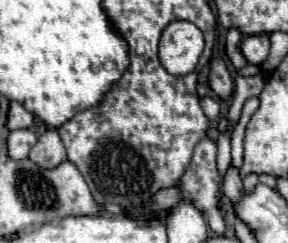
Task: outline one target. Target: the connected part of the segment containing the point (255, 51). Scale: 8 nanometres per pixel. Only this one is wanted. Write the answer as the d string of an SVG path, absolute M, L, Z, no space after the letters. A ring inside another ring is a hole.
M269 35L245 37L245 41L241 43L241 53L253 65L261 65L267 59L269 51L271 51L271 39L269 39Z

